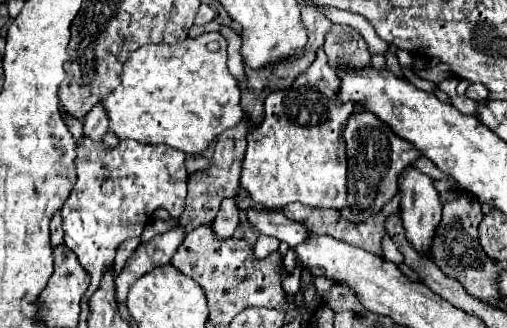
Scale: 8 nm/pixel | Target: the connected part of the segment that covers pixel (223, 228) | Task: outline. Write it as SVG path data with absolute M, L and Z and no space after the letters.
M228 198L226 202L222 202L220 206L220 212L216 216L216 220L212 222L212 230L218 230L218 238L220 240L226 240L234 234L236 226L238 226L240 218L238 218L238 206L236 206L236 200L234 198Z

